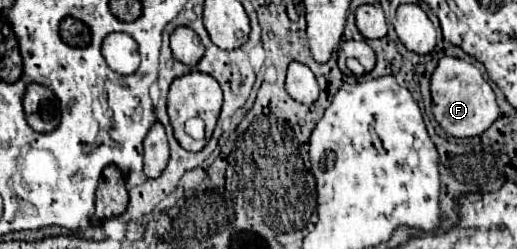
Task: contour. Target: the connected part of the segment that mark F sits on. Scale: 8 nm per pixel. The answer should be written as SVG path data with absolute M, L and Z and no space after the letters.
M443 57L431 77L431 95L433 95L433 115L441 127L453 137L475 137L491 127L499 117L499 105L491 85L483 79L481 71L457 57Z

